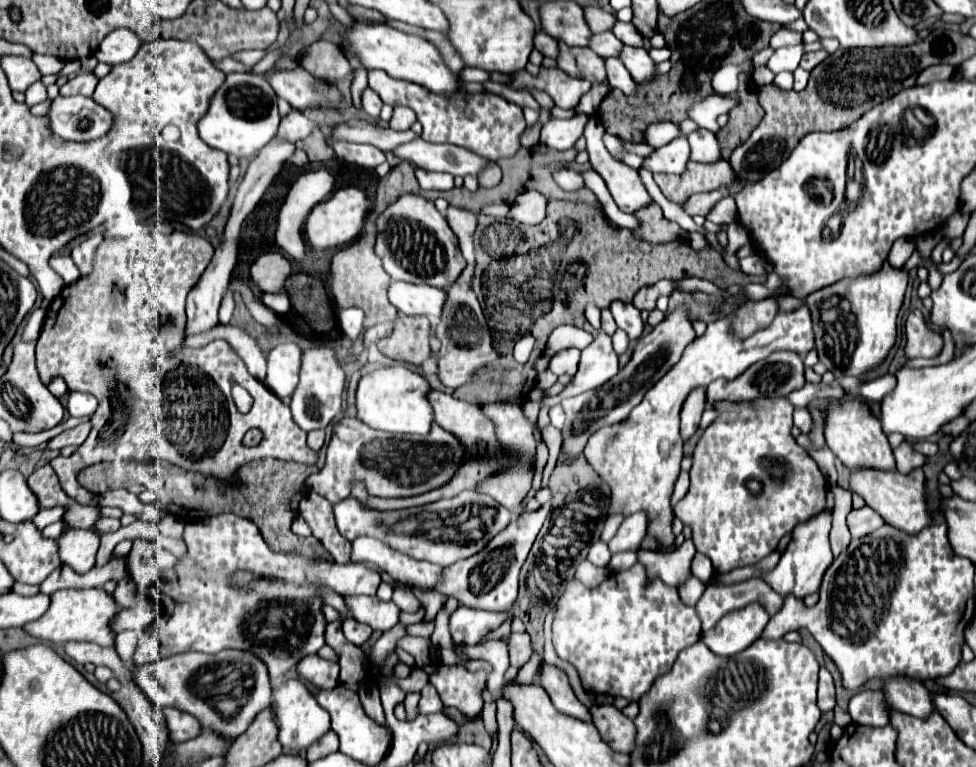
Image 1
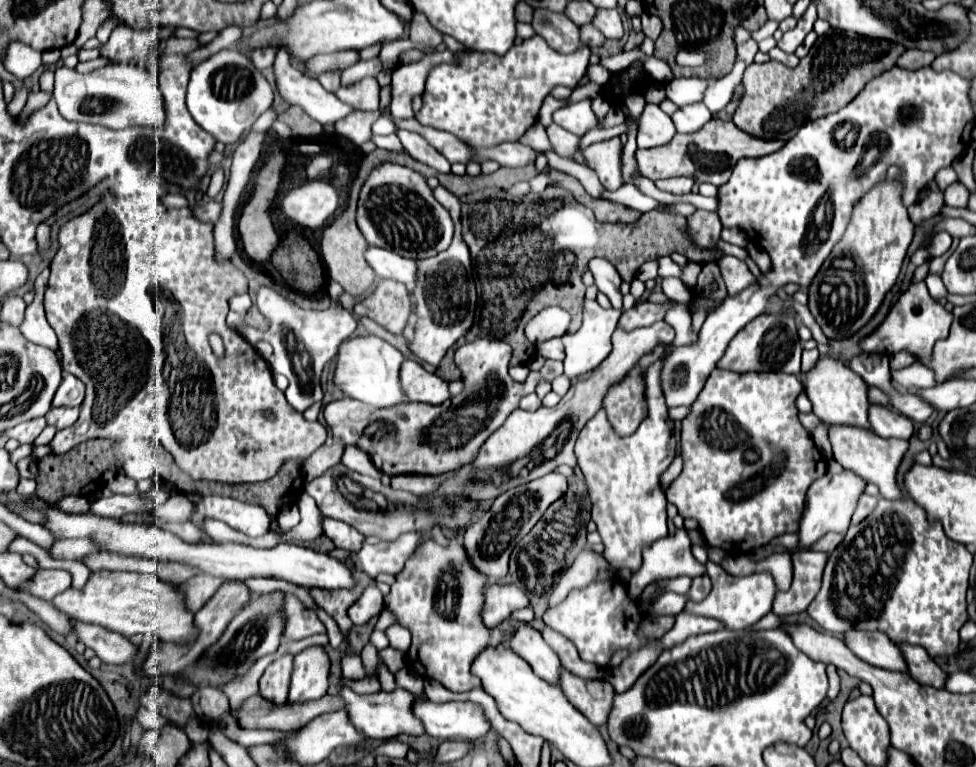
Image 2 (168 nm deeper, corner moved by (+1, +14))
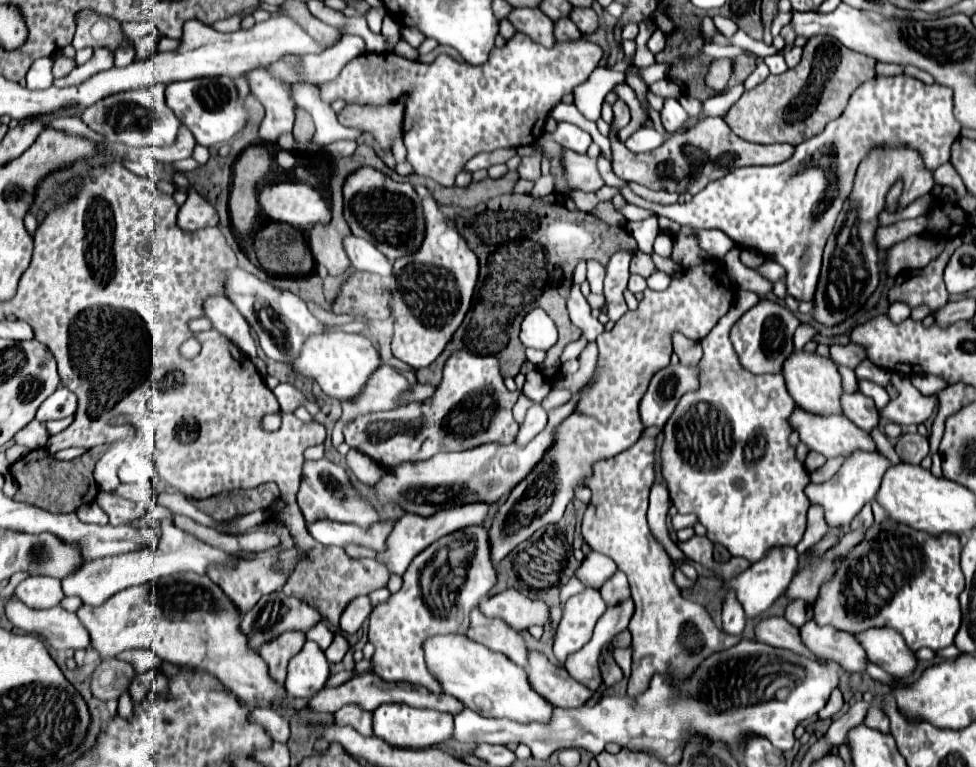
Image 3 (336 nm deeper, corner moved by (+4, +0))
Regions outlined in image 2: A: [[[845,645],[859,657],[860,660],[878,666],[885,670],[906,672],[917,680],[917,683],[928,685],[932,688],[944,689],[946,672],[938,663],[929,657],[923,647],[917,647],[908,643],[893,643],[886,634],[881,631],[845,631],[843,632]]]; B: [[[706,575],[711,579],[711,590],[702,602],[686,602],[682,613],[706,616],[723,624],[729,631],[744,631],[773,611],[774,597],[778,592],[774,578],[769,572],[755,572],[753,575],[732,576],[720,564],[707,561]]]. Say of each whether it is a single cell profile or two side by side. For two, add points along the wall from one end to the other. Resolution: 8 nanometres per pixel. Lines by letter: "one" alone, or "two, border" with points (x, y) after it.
A: two, border (896, 643), (903, 656), (907, 670)
B: one

